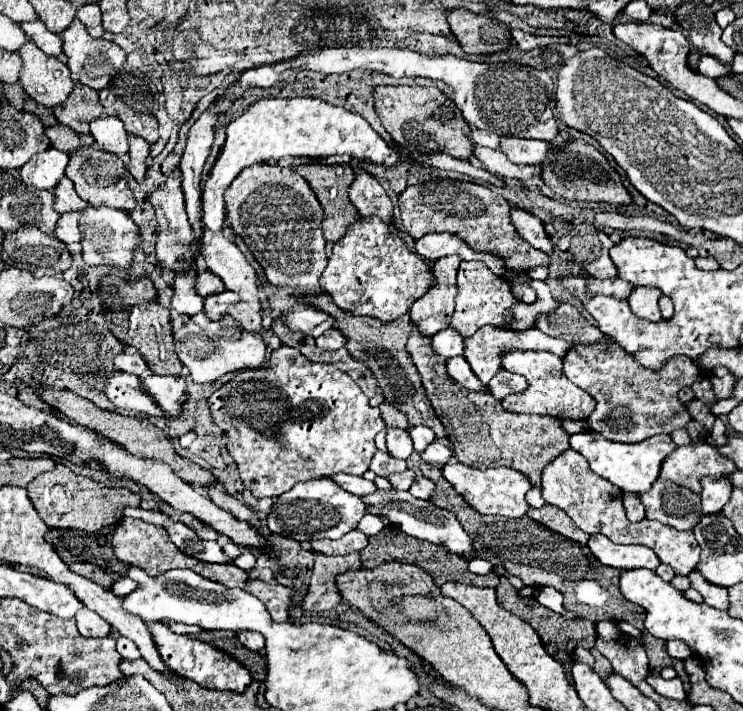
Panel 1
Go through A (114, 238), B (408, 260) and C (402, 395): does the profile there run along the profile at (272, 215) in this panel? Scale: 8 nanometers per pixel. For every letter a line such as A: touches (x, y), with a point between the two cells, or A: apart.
A: apart
B: touches (321, 274)
C: touches (315, 292)

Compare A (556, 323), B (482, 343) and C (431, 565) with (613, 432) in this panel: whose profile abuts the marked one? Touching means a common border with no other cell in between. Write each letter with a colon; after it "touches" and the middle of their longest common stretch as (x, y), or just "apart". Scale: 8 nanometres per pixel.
A: touches (589, 345)
B: touches (567, 351)
C: apart

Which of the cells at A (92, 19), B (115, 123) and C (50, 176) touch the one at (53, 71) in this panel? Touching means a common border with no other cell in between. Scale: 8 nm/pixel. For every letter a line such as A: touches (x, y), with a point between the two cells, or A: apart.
A: apart
B: apart
C: apart

